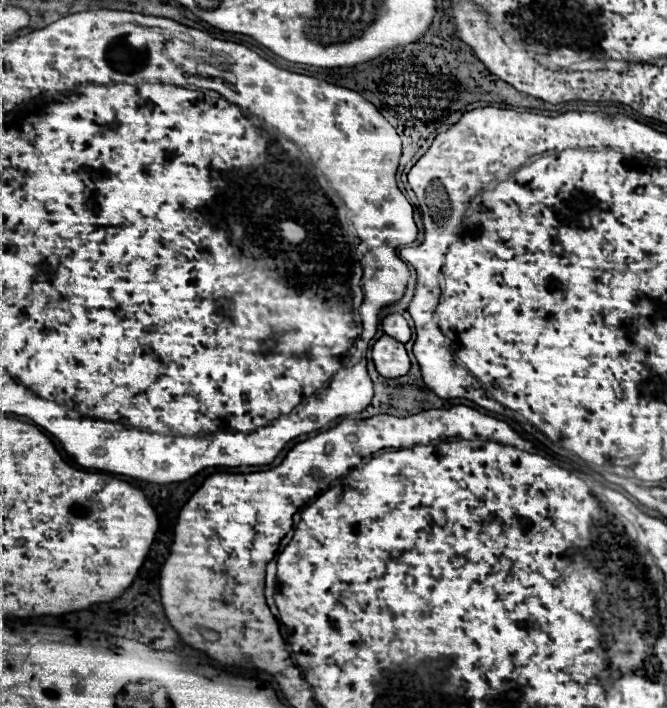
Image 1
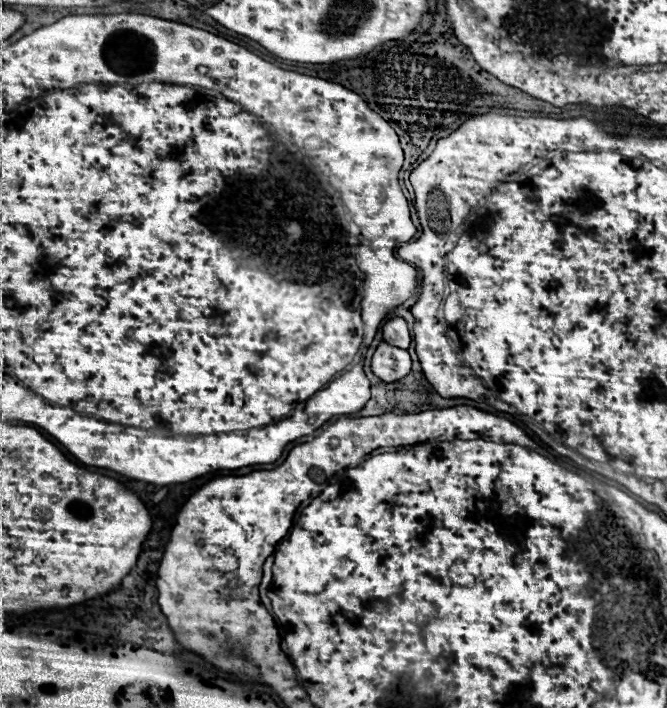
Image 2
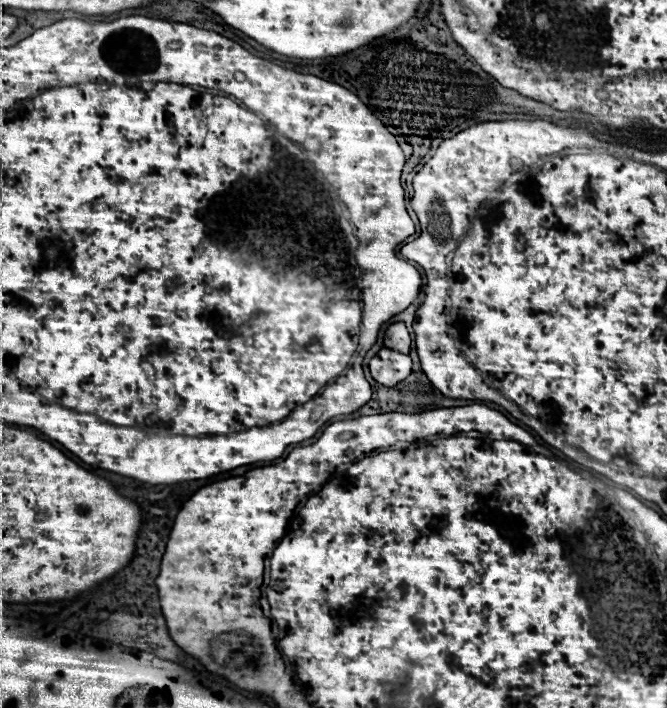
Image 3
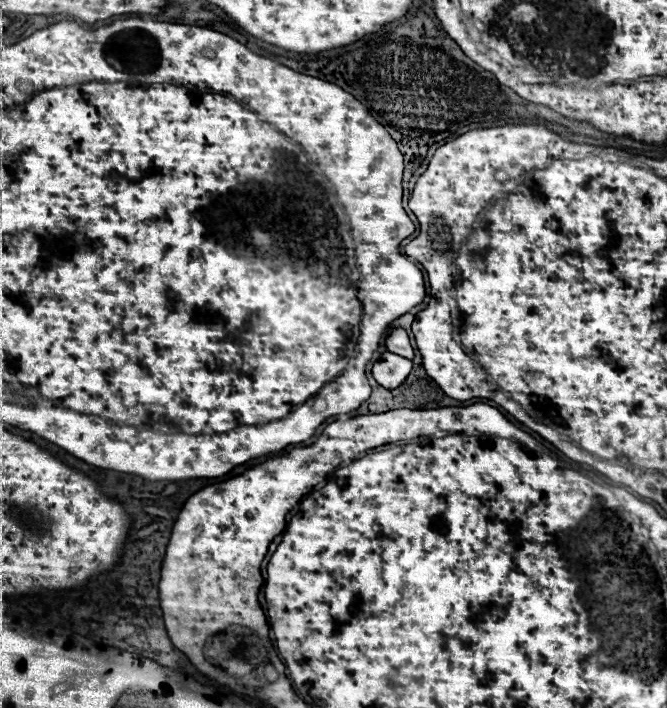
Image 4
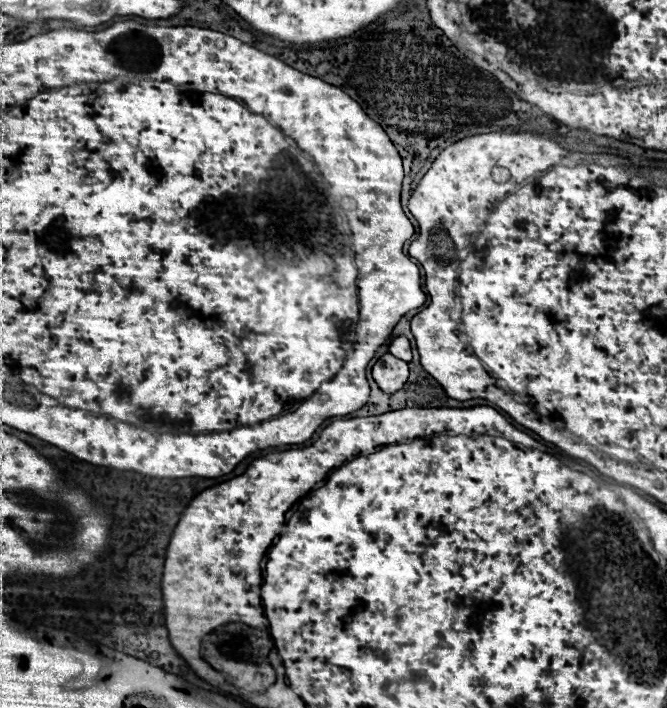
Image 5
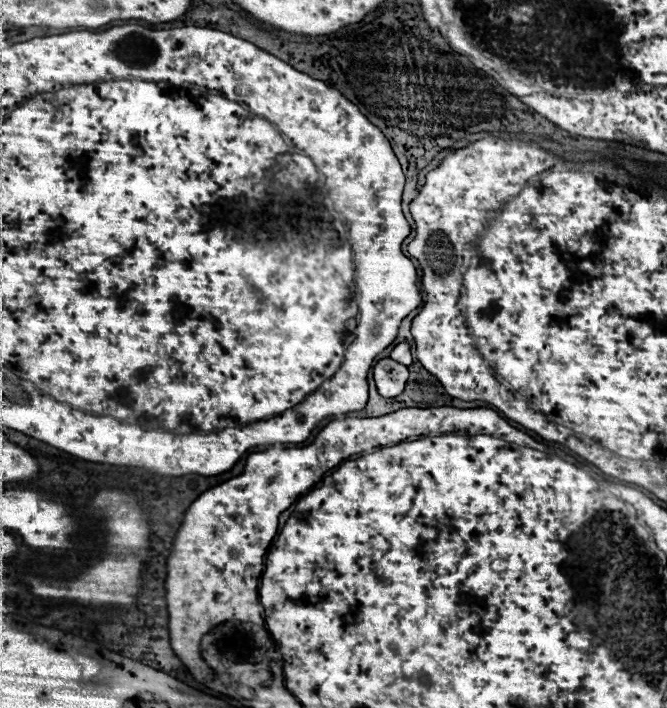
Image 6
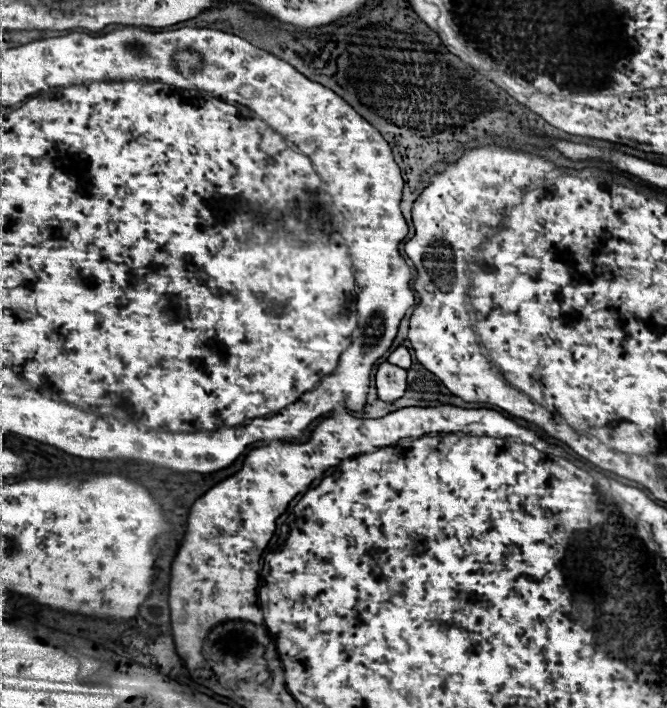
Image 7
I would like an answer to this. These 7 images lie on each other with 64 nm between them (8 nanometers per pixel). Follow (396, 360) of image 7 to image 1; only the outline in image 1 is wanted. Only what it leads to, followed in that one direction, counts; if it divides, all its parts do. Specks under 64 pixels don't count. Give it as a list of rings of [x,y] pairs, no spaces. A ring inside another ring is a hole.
[[[388,314],[388,316],[384,316],[382,328],[384,328],[386,336],[390,336],[390,338],[402,342],[402,344],[406,344],[410,340],[410,336],[412,336],[410,326],[406,324],[402,314]]]

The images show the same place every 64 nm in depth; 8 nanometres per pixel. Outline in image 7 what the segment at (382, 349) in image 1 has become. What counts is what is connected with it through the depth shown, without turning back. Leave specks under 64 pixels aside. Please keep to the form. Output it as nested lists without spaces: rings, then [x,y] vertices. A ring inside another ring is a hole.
[[[382,362],[376,372],[376,388],[384,402],[396,402],[406,392],[406,370]]]

